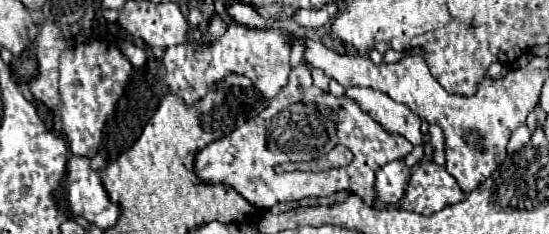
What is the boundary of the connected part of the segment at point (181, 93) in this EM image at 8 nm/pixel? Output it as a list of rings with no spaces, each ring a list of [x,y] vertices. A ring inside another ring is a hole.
[[[232,22],[228,24],[226,34],[214,44],[204,44],[202,48],[198,48],[198,44],[192,42],[170,46],[164,52],[162,62],[166,68],[166,82],[170,86],[170,92],[182,98],[186,104],[194,104],[200,98],[204,98],[204,94],[212,84],[224,80],[232,72],[248,76],[266,98],[274,98],[288,84],[288,74],[290,74],[288,60],[290,60],[290,46],[288,42],[284,42],[284,32],[280,28],[262,32]]]

